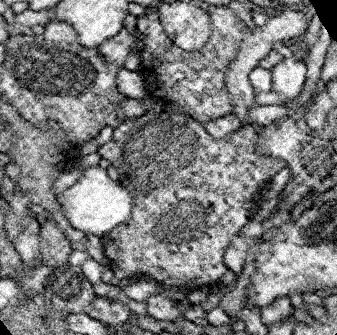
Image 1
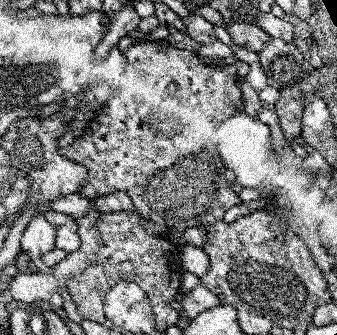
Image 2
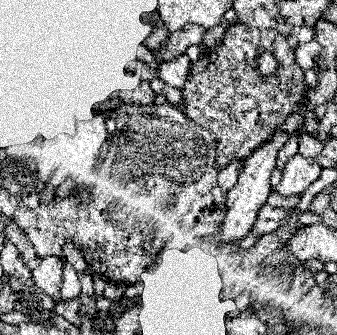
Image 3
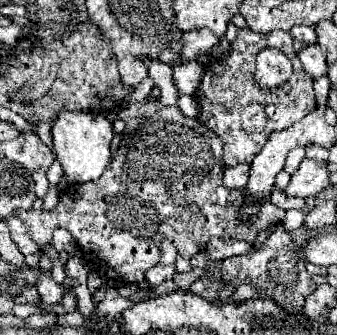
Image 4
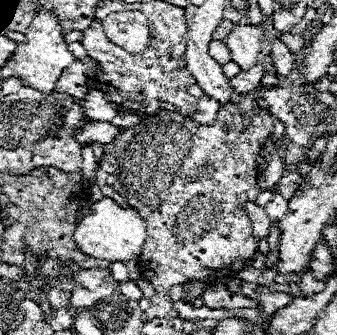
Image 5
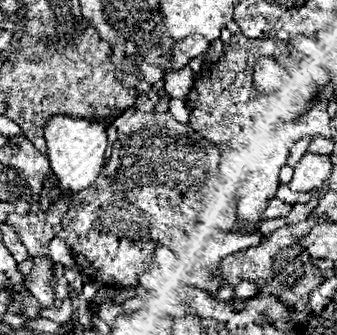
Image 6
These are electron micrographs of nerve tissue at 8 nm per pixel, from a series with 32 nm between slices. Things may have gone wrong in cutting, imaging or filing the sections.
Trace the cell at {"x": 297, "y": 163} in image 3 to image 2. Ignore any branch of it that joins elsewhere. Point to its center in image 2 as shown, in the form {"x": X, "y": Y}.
{"x": 36, "y": 240}

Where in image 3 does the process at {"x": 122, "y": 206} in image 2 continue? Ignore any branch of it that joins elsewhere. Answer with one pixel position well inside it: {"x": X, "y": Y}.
{"x": 229, "y": 175}

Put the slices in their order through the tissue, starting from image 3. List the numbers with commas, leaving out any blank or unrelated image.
3, 6, 4, 5, 1, 2

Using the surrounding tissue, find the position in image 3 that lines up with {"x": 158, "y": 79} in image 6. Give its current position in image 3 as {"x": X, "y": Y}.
{"x": 158, "y": 68}

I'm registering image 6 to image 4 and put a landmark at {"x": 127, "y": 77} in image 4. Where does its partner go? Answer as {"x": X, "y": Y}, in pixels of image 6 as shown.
{"x": 122, "y": 84}

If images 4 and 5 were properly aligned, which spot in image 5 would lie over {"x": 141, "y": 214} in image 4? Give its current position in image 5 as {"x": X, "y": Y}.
{"x": 197, "y": 213}

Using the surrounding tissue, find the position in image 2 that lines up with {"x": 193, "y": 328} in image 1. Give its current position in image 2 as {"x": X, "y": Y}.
{"x": 170, "y": 2}

